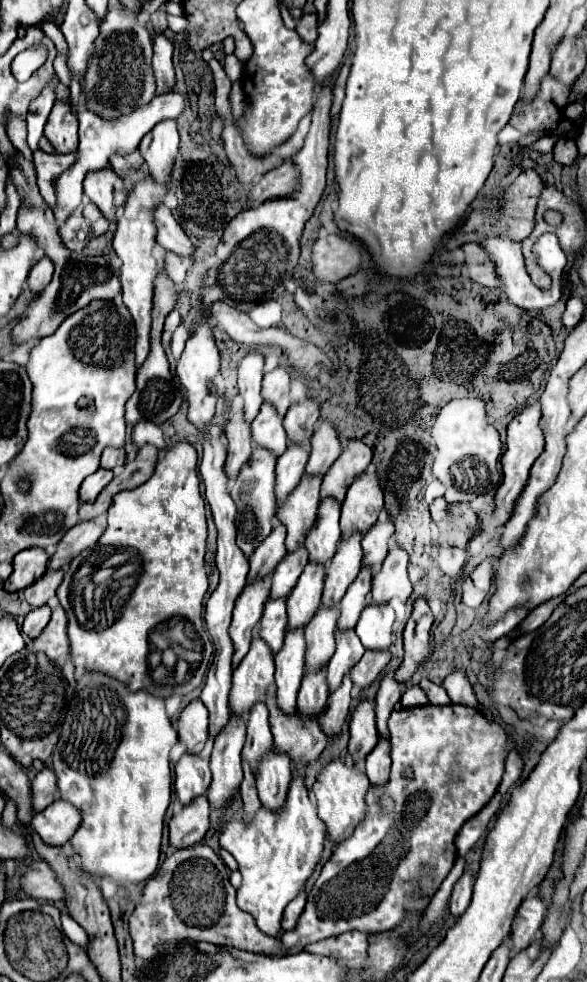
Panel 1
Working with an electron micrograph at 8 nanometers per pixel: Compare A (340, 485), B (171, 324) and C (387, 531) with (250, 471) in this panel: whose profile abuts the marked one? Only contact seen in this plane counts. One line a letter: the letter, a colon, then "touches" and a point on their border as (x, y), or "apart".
A: apart
B: apart
C: apart

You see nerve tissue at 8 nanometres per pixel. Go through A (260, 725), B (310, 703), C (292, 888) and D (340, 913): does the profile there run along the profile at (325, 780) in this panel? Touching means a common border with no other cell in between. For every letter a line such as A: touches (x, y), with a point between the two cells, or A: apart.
A: apart
B: apart
C: touches (319, 815)
D: touches (360, 820)

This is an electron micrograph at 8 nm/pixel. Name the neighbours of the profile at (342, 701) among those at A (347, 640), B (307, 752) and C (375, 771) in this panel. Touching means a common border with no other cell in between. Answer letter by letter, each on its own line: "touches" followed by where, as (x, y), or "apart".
A: touches (340, 682)
B: touches (323, 726)
C: apart

